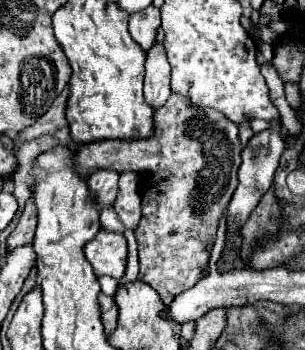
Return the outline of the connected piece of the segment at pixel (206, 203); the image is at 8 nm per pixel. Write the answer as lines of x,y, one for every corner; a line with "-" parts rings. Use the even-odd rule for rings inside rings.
172,93
156,111
156,133
148,141
96,141
80,145
74,155
78,175
90,177
98,169
116,173
138,171
144,175
142,197
150,185
166,181
166,187
154,187
154,199
144,199
142,219
136,229
138,241
138,279
150,285
164,303
176,293
190,289
202,279
202,267
208,265
208,255
216,239
218,219
228,207
238,185
236,173
240,167
242,145
238,141
238,125
222,113
192,105
186,97

